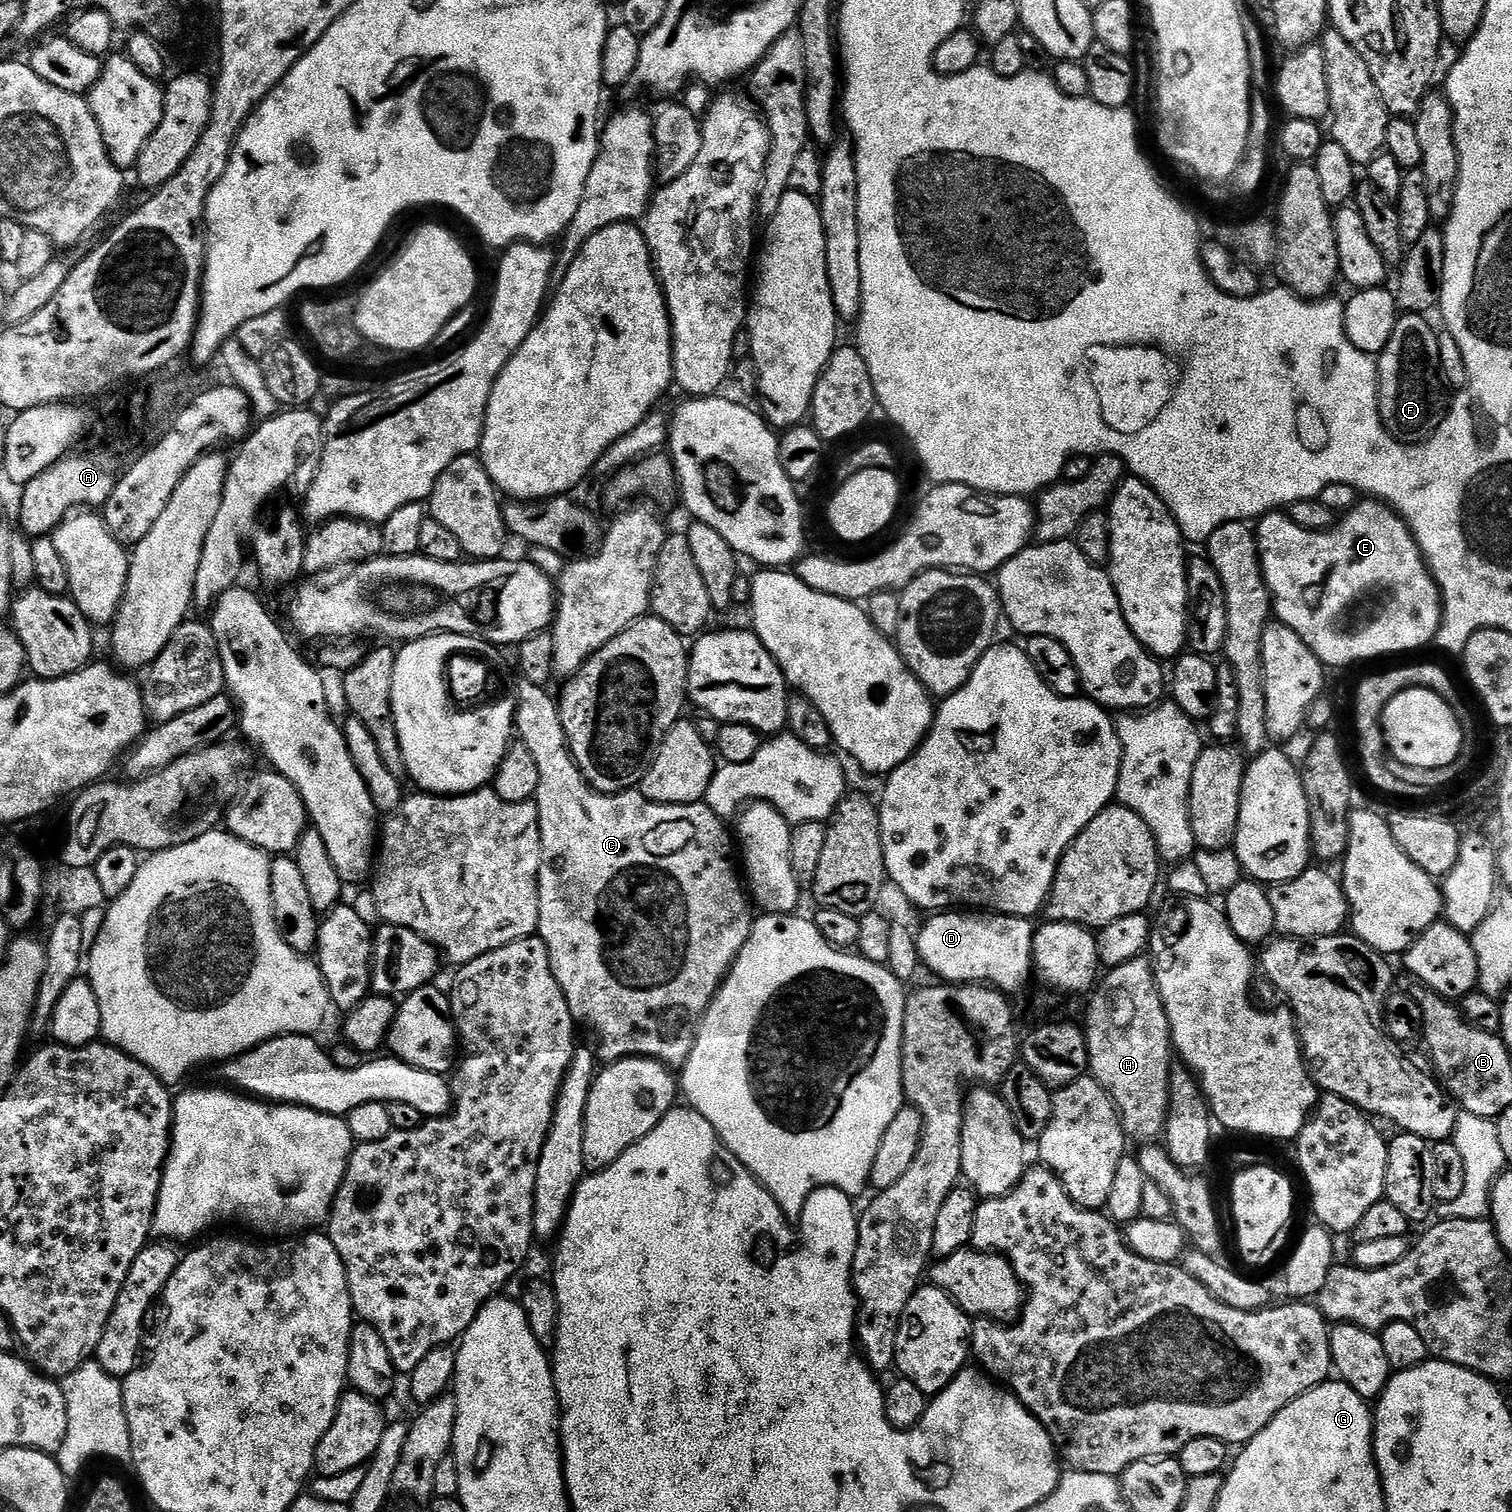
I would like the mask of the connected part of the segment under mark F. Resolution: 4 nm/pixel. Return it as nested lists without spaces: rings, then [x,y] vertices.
[[[1420,314],[1401,315],[1394,326],[1394,334],[1390,334],[1390,342],[1386,342],[1383,352],[1378,357],[1380,421],[1384,423],[1384,430],[1391,439],[1402,440],[1405,444],[1420,444],[1433,439],[1439,433],[1450,407],[1450,396],[1447,396],[1449,393],[1440,375],[1438,332],[1424,320],[1427,319]]]

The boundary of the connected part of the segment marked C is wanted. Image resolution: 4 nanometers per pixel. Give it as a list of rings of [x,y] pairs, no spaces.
[[[523,682],[517,683],[514,688],[516,694],[516,715],[514,717],[514,732],[517,737],[530,750],[530,754],[534,754],[534,762],[538,762],[538,790],[534,797],[534,803],[540,811],[540,841],[542,842],[542,862],[540,863],[540,926],[538,935],[543,940],[548,957],[550,958],[550,966],[554,970],[554,978],[558,978],[558,986],[562,986],[562,994],[566,998],[566,1002],[570,1006],[570,1014],[577,1025],[584,1026],[589,1024],[590,1027],[596,1028],[596,1032],[600,1035],[600,1048],[598,1047],[598,1056],[601,1061],[611,1062],[613,1060],[624,1060],[628,1056],[648,1056],[652,1060],[660,1060],[663,1064],[669,1066],[683,1066],[688,1061],[690,1050],[696,1041],[696,1030],[701,1020],[704,1019],[706,1010],[712,1005],[712,1000],[716,996],[721,984],[728,977],[728,971],[732,969],[732,963],[738,958],[738,954],[742,950],[742,946],[746,946],[746,942],[752,933],[754,923],[753,905],[750,903],[749,893],[746,891],[745,885],[742,883],[741,873],[738,871],[738,864],[732,861],[732,852],[734,856],[734,836],[728,833],[729,825],[721,820],[719,816],[714,814],[714,810],[710,810],[708,805],[701,802],[698,804],[652,804],[638,790],[629,790],[627,792],[598,792],[588,787],[586,778],[580,773],[580,767],[574,762],[572,752],[568,749],[568,739],[562,730],[562,722],[560,721],[560,705],[555,695],[551,696],[548,688],[539,688],[533,684]]]

